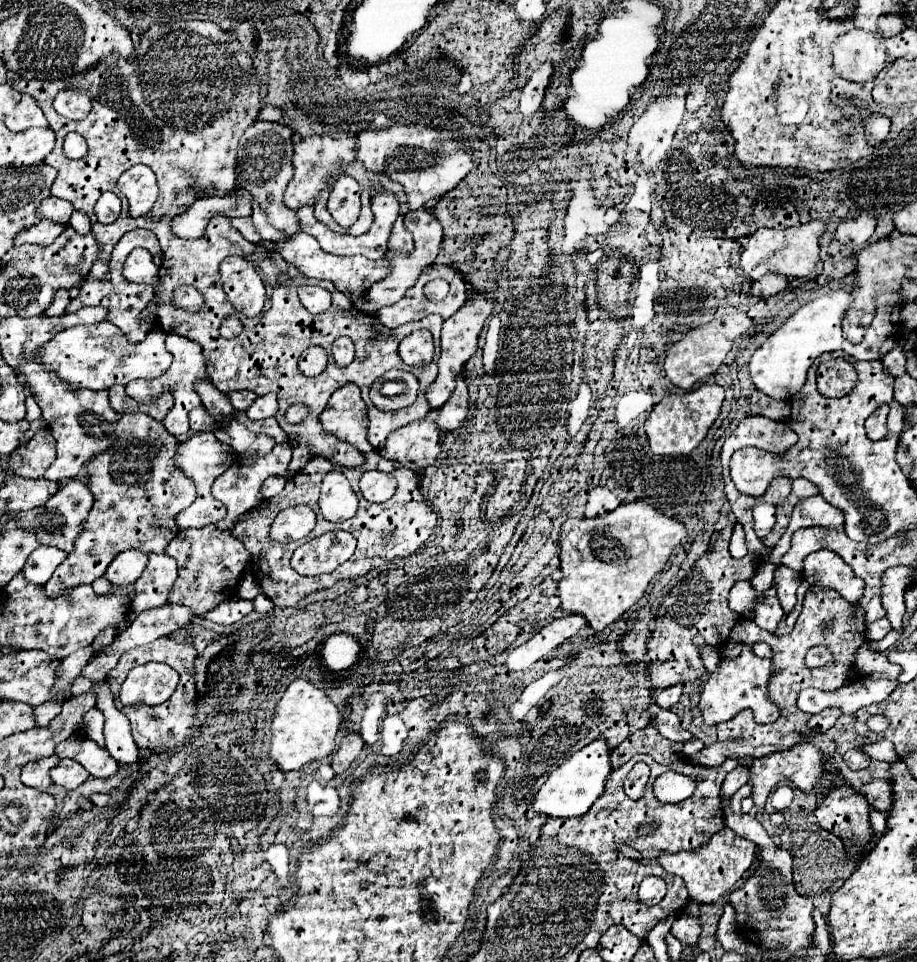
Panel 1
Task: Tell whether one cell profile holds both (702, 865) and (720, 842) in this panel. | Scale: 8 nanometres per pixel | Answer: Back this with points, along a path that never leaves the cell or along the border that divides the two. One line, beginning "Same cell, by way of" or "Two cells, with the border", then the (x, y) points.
Same cell, by way of (710, 855)

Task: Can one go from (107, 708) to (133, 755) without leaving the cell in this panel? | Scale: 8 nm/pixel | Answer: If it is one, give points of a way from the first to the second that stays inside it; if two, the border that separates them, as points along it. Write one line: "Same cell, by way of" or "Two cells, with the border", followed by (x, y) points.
Same cell, by way of (119, 732)

